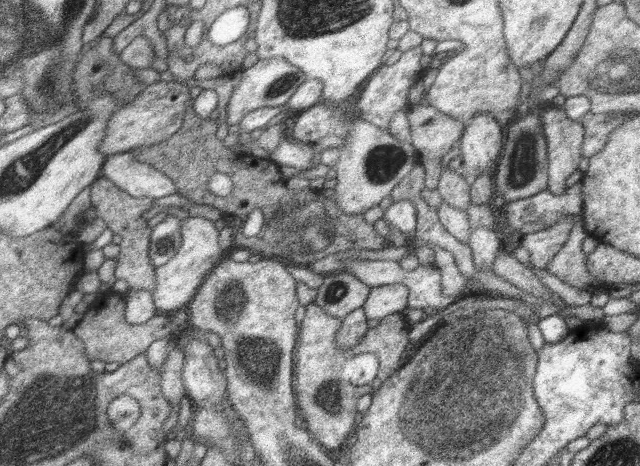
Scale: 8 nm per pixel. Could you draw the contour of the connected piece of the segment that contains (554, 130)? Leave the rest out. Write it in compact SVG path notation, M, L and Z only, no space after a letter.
M552 106L542 114L542 134L548 152L548 190L554 196L566 192L566 180L580 168L584 132L582 122L570 120L562 106Z

